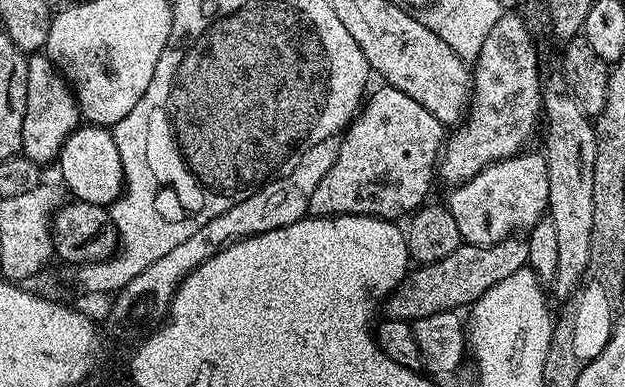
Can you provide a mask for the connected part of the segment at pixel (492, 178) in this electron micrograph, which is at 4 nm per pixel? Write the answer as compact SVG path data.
M518 153L483 168L466 183L458 183L447 200L451 217L459 225L462 240L489 247L504 239L528 232L549 210L549 169L544 154Z

